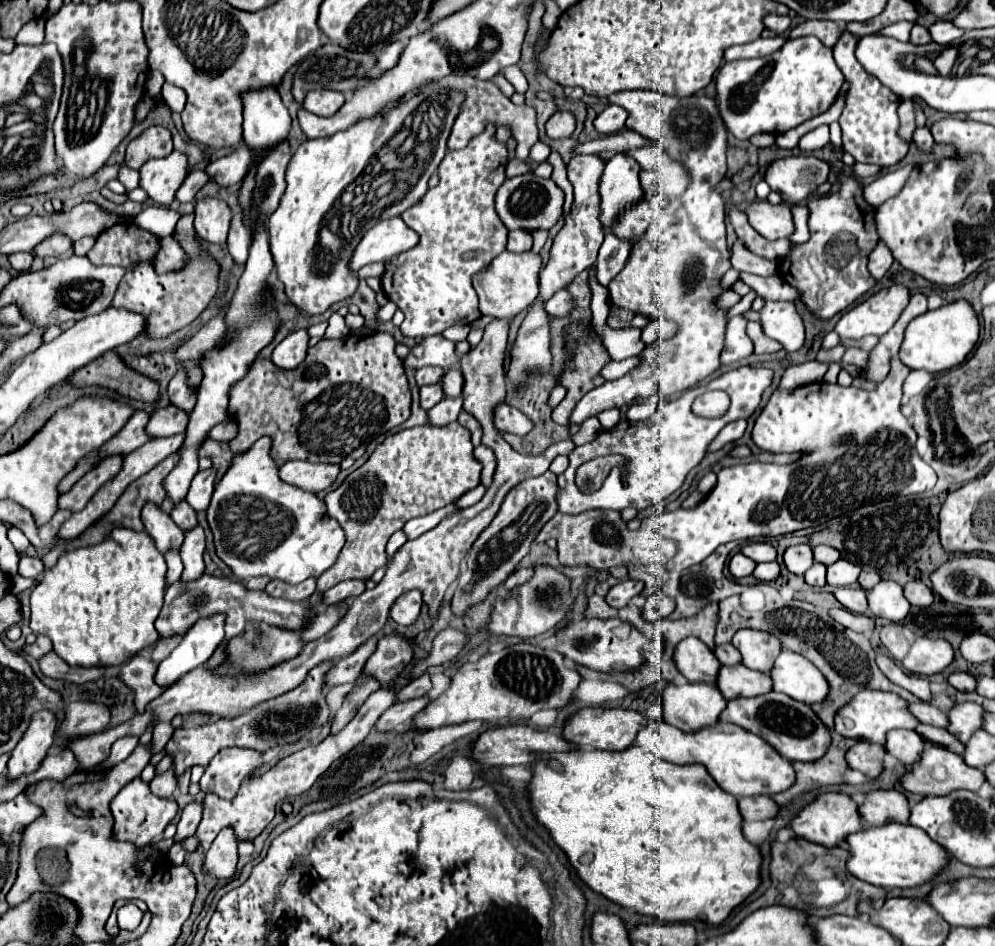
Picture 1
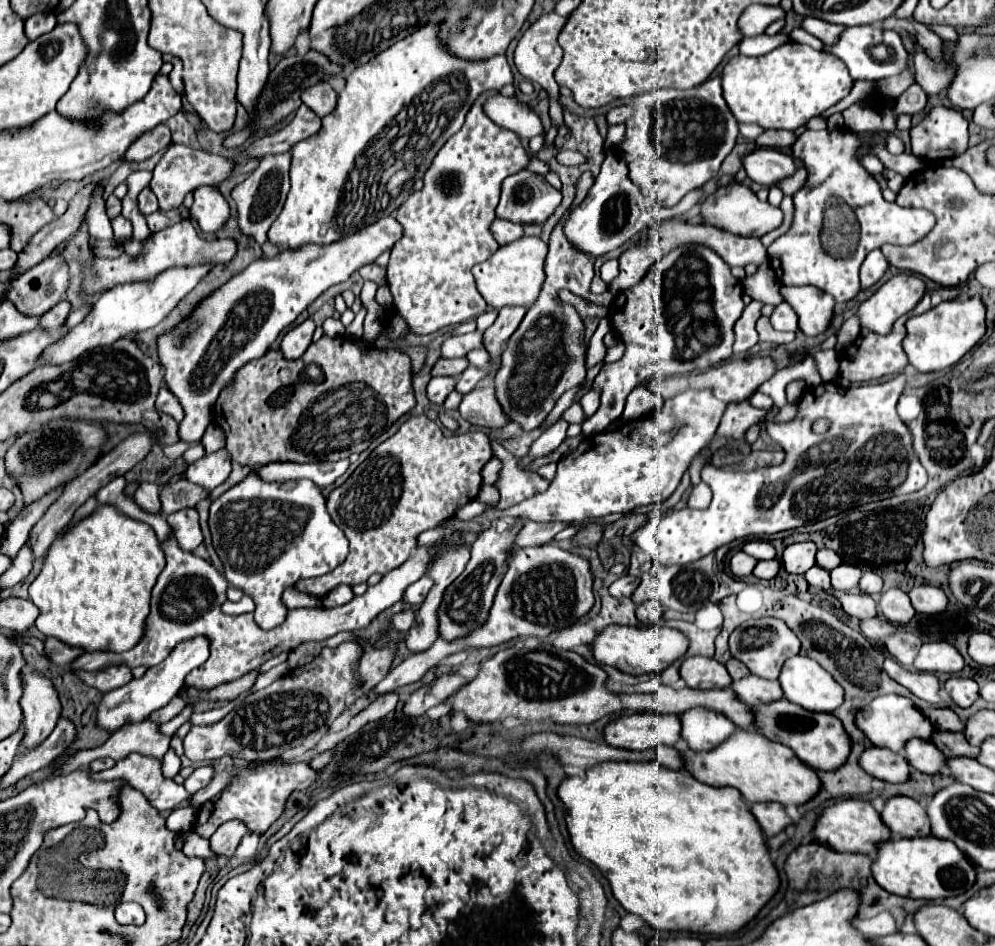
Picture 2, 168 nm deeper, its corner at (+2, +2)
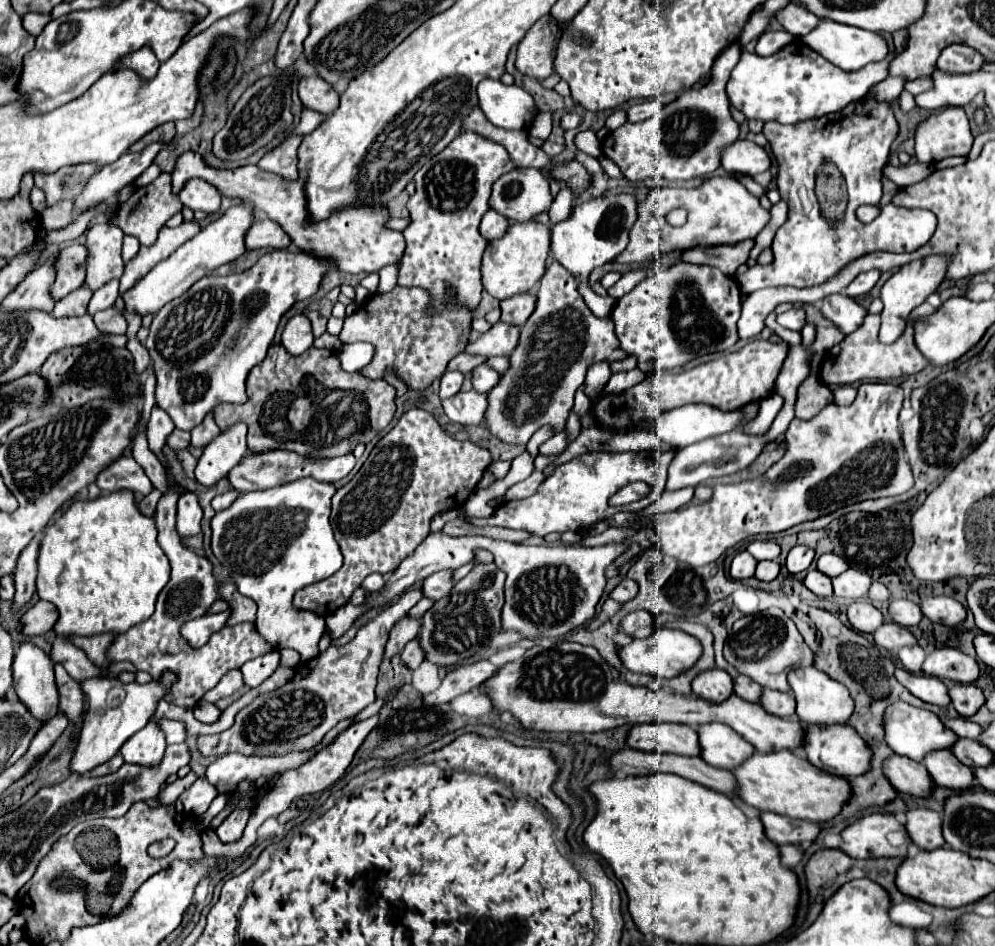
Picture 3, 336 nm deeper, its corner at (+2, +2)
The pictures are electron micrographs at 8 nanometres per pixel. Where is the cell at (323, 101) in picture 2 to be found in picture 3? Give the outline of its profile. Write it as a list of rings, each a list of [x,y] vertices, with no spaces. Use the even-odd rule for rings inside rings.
[[[321,76],[313,78],[301,78],[299,82],[299,98],[305,108],[311,108],[323,116],[329,116],[337,104],[339,104],[339,94],[331,84],[325,84]]]

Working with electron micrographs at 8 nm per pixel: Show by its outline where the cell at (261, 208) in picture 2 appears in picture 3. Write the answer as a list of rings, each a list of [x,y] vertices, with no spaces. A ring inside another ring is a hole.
[[[289,138],[287,142],[283,142],[281,146],[277,146],[275,150],[271,150],[267,156],[263,156],[259,160],[259,168],[265,172],[273,172],[289,182],[299,178],[297,172],[297,148],[301,144],[301,138]]]

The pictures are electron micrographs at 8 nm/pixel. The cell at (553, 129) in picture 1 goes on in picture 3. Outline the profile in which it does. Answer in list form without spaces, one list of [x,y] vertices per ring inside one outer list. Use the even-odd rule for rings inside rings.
[[[579,132],[579,134],[575,136],[575,146],[577,146],[579,150],[587,152],[589,156],[595,156],[595,158],[601,156],[601,144],[599,144],[595,132]]]

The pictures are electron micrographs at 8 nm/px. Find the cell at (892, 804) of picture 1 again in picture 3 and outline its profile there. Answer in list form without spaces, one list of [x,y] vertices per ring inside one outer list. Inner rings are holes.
[[[915,808],[905,814],[905,828],[913,840],[923,850],[933,850],[945,846],[941,836],[941,814],[929,808]]]

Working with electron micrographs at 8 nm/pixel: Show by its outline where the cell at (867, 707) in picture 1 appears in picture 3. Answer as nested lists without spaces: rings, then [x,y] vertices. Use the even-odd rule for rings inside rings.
[[[907,702],[889,704],[889,708],[883,714],[883,730],[885,730],[885,742],[895,754],[907,756],[917,762],[921,762],[923,756],[931,750],[951,748],[953,740],[957,740],[957,736],[953,732],[949,732],[933,712],[923,710],[923,708],[915,708]]]

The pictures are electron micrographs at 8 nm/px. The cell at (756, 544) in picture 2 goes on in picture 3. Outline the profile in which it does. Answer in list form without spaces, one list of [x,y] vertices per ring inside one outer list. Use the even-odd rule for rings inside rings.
[[[755,540],[747,546],[747,552],[757,560],[779,560],[779,546],[771,540]]]

